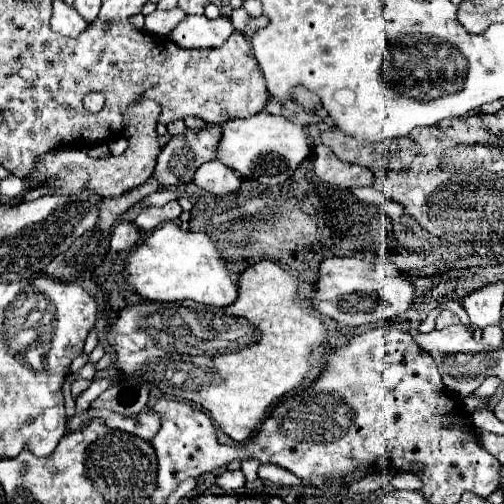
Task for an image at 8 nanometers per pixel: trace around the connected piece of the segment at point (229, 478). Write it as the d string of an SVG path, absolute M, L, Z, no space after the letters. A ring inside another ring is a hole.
M225 471L225 473L219 477L217 485L219 485L227 495L237 495L237 493L243 489L243 485L245 485L245 475L243 475L241 471Z

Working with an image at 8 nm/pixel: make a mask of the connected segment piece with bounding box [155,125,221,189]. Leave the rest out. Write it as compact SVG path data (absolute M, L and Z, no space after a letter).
M211 125L207 131L187 131L181 137L171 139L155 167L155 179L159 187L169 185L187 185L193 181L195 171L201 163L207 163L217 157L217 145L221 141L221 131L217 125Z

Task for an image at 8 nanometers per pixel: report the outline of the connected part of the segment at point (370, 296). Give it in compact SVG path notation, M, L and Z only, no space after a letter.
M357 257L325 259L319 267L319 281L311 299L315 311L345 325L363 325L381 319L391 319L409 311L413 303L415 285L397 267L393 267L393 263L369 263Z

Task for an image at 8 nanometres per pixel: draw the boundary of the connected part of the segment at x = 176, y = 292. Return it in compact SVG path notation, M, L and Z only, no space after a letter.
M175 223L157 227L133 253L127 257L127 283L151 301L197 301L213 307L229 307L239 297L239 287L231 281L225 259L219 247L207 233L183 231Z

